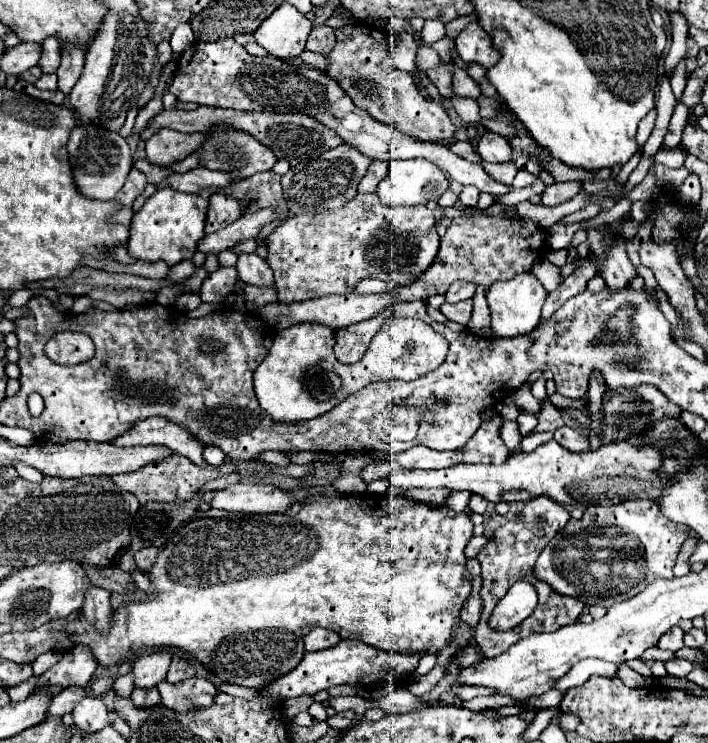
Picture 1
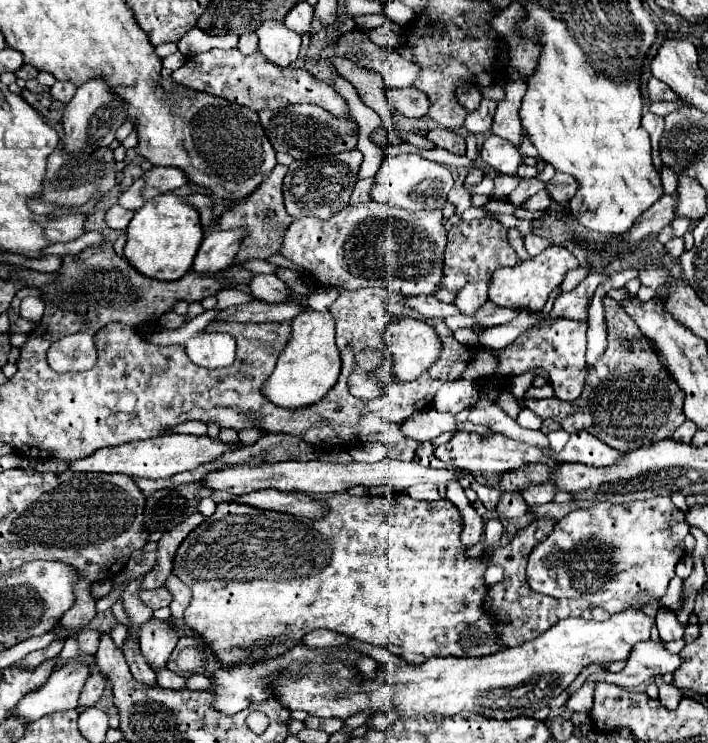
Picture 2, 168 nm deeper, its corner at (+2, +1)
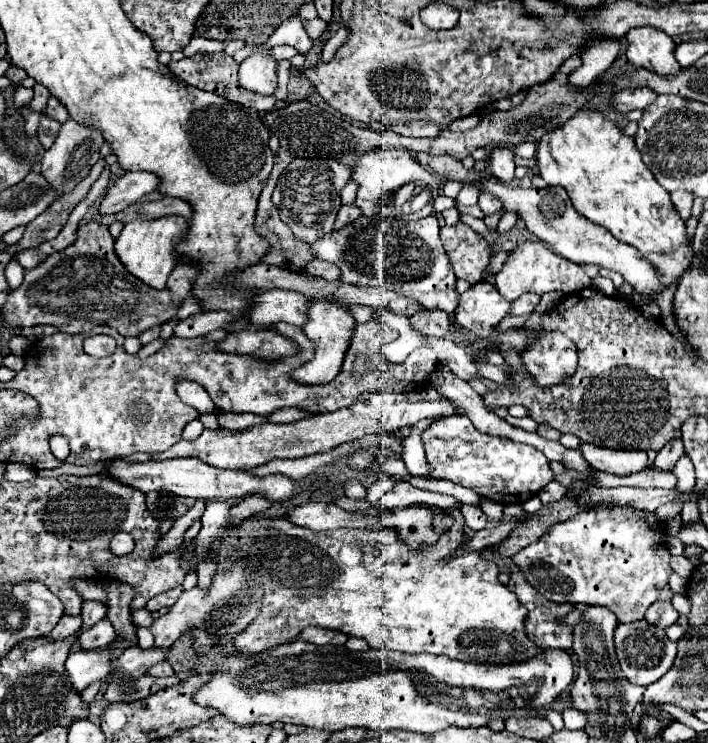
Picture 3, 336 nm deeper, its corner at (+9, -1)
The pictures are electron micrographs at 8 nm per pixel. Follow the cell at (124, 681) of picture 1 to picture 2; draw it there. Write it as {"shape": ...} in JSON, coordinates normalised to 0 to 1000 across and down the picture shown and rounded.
{"shape":[[[201,777],[181,782],[181,787],[178,787],[175,798],[172,798],[175,822],[178,822],[181,833],[184,833],[181,855],[184,855],[189,863],[195,863],[195,847],[198,847],[198,841],[201,841],[201,838],[209,838],[209,836],[215,833],[215,820],[203,817],[203,814],[198,812],[195,801],[192,801],[192,795],[195,795],[195,785],[198,785],[198,782],[201,782]]]}

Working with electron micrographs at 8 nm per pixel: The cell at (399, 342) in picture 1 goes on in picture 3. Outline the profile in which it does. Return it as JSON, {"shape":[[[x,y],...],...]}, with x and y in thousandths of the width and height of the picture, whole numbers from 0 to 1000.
{"shape":[[[445,405],[445,408],[439,408],[436,432],[428,440],[428,445],[448,464],[445,483],[436,486],[434,491],[422,494],[414,502],[414,510],[422,513],[422,515],[434,515],[434,518],[453,518],[453,515],[470,513],[479,505],[479,497],[484,491],[484,480],[493,470],[499,443],[501,443],[501,429],[487,410],[476,410],[473,405]]]}

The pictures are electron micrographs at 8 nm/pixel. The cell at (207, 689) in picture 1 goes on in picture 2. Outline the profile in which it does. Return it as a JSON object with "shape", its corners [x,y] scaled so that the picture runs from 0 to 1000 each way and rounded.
{"shape":[[[234,898],[226,900],[226,903],[220,903],[220,914],[223,914],[223,922],[229,927],[243,927],[243,930],[260,930],[263,927],[263,914],[254,911],[254,908],[249,908],[249,906],[243,906]]]}

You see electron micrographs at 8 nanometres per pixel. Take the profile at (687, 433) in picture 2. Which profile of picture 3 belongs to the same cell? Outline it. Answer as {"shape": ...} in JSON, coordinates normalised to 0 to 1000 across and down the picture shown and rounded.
{"shape":[[[951,591],[928,610],[928,615],[922,620],[922,629],[928,634],[951,634],[951,629],[962,618],[962,612],[965,612],[965,596],[959,591]]]}

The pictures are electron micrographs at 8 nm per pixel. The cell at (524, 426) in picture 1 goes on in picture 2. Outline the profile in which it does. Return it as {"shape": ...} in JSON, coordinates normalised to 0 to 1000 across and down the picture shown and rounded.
{"shape":[[[737,550],[729,567],[734,569],[734,575],[743,575],[743,577],[763,577],[766,575],[766,564],[749,550]]]}

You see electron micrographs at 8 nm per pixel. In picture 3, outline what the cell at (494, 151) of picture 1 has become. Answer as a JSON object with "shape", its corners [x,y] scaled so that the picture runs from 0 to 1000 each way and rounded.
{"shape":[[[699,198],[691,209],[691,225],[694,233],[713,246],[722,246],[727,241],[727,217],[725,217],[725,203],[716,198]]]}

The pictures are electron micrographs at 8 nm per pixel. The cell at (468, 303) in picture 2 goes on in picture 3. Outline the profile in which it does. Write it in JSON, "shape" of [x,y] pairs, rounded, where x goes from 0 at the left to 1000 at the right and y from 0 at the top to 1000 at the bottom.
{"shape":[[[677,378],[651,397],[643,432],[674,456],[699,459],[699,443],[719,424],[719,416],[722,405],[710,402],[699,384]]]}

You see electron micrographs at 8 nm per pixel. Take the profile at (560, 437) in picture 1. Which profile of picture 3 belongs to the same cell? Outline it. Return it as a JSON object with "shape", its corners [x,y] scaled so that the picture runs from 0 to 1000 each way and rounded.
{"shape":[[[823,596],[821,602],[823,615],[835,623],[843,634],[857,634],[866,639],[894,639],[903,634],[917,631],[917,615],[914,607],[869,607],[857,602],[843,602]]]}

